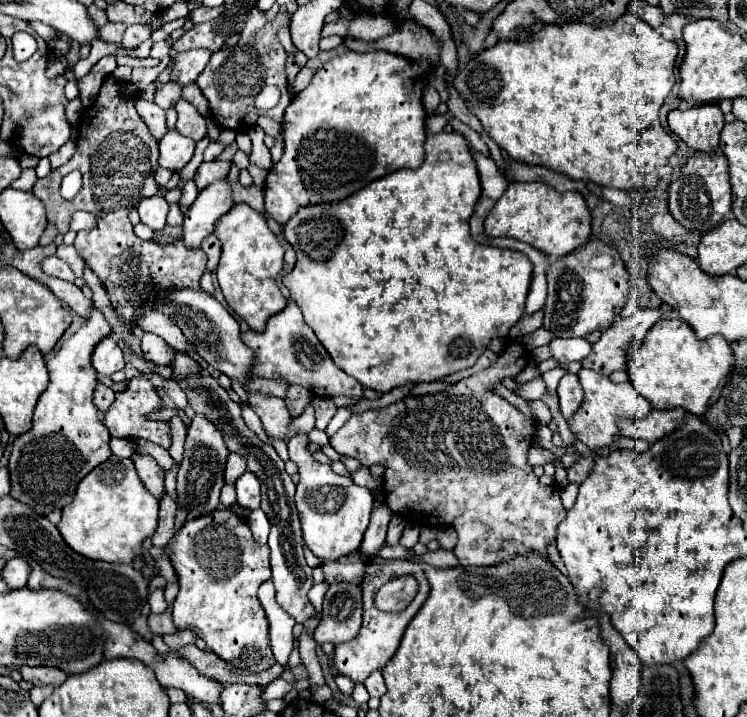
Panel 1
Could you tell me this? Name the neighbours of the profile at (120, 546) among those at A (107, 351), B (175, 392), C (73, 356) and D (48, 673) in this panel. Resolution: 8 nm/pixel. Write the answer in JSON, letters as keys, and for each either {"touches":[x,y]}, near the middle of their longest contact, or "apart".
{"A":"apart","B":"apart","C":{"touches":[82,478]},"D":"apart"}

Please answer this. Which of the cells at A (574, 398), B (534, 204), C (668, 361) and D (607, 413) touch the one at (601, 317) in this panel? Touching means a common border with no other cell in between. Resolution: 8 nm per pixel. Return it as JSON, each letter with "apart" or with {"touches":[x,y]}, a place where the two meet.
{"A":"apart","B":{"touches":[576,249]},"C":"apart","D":"apart"}

